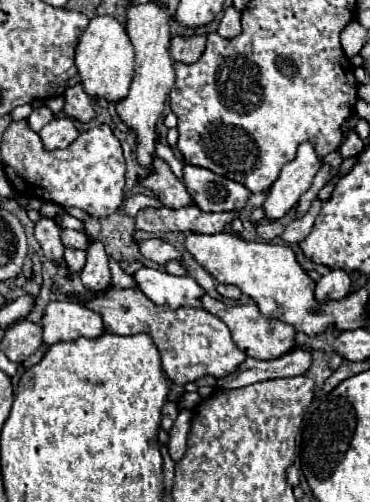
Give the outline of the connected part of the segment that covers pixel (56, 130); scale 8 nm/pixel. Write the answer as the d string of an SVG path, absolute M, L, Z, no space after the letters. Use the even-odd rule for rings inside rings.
M56 117L38 135L40 135L42 143L44 143L44 149L54 151L54 149L68 147L78 137L78 131L76 131L72 119Z

